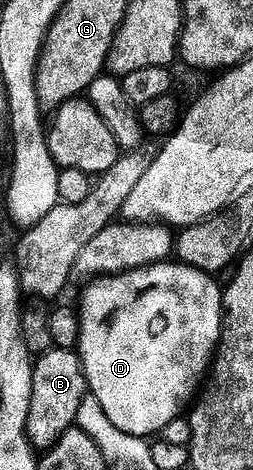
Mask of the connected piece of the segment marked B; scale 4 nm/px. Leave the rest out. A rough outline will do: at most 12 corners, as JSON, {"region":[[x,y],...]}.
{"region":[[74,349],[35,360],[26,438],[51,449],[87,394]]}

